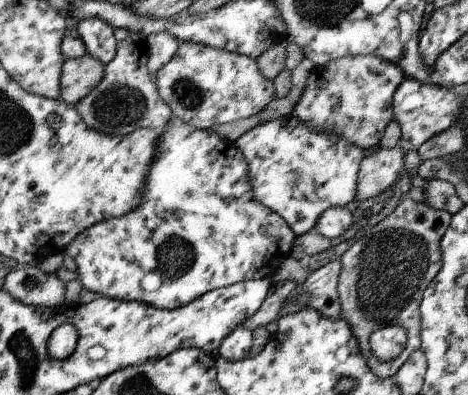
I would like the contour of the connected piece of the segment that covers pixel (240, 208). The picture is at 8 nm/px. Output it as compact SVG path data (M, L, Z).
M174 120L173 124L174 126L171 129L161 130L158 153L152 162L153 171L150 171L150 175L148 176L146 191L143 195L144 201L138 208L127 216L110 218L109 220L102 221L101 224L95 224L91 228L86 229L63 251L64 257L71 257L75 261L78 278L89 291L101 293L101 295L108 298L128 302L141 302L154 308L172 310L190 304L207 292L226 288L245 280L258 280L271 277L279 269L279 265L287 257L290 257L291 250L294 247L295 241L297 241L297 236L283 216L275 213L269 206L264 206L259 200L256 200L254 189L250 188L250 167L238 146L227 139L221 139L221 137L210 129L200 130L178 120Z

